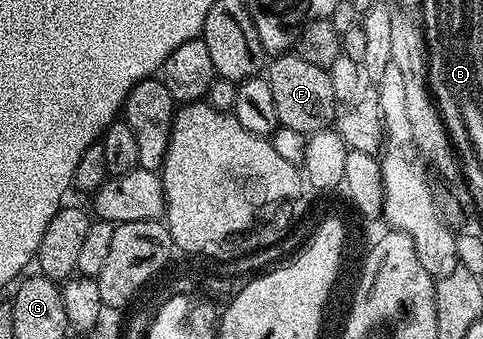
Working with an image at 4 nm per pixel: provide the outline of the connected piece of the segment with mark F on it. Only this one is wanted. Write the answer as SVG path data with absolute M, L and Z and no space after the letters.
M285 52L268 63L267 77L275 95L275 112L281 126L295 128L295 132L308 136L334 125L339 103L335 88L331 88L328 69L308 63L297 52Z

